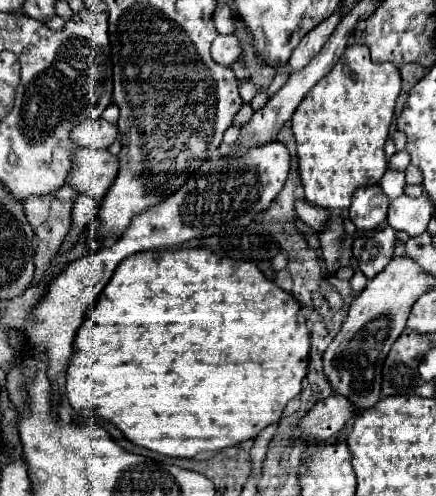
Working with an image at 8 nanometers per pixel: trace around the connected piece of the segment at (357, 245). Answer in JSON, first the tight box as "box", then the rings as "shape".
{"box":[353,228,395,280],"shape":[[[383,228],[383,230],[371,230],[355,238],[353,242],[353,254],[357,258],[357,268],[371,280],[379,272],[385,270],[385,266],[393,258],[393,242],[395,242],[395,230]]]}

